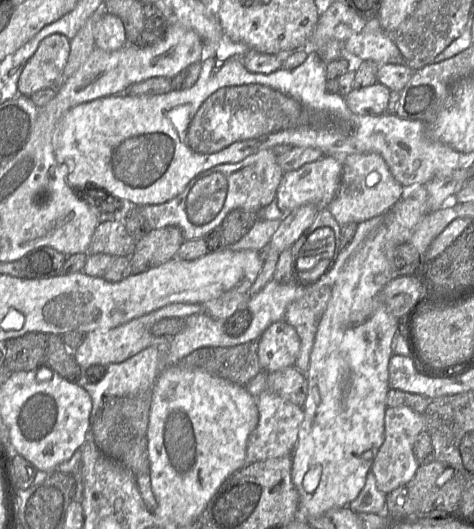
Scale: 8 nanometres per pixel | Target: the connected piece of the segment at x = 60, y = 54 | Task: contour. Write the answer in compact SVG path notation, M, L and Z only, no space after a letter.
M53 34L40 42L18 80L18 92L30 97L33 93L53 88L63 74L70 53L70 42L65 35Z

